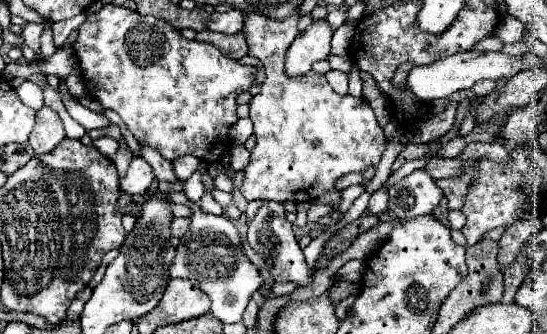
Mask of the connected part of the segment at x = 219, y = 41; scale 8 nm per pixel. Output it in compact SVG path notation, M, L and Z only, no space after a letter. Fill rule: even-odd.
M203 30L197 34L197 40L199 42L209 42L217 48L221 48L225 54L233 56L233 58L243 58L247 52L249 52L249 44L245 40L245 34L243 32L237 32L235 36L225 36L225 34L219 34L219 32L211 32L211 30Z

